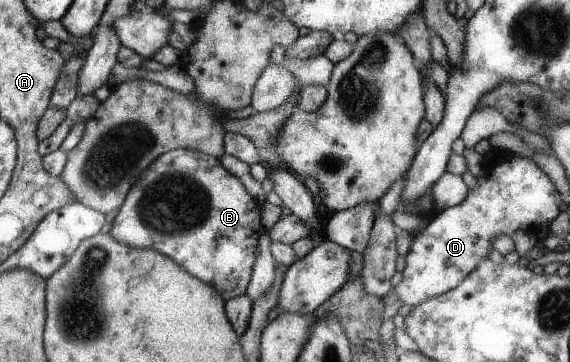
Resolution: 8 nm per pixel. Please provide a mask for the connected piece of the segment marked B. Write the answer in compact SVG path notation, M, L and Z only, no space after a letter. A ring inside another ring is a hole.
M173 149L158 157L134 182L124 204L112 215L109 234L128 246L158 250L178 262L178 266L190 270L194 278L211 285L221 298L229 300L245 294L249 285L254 246L262 234L260 206L248 196L240 180L222 168L218 159L191 149Z

